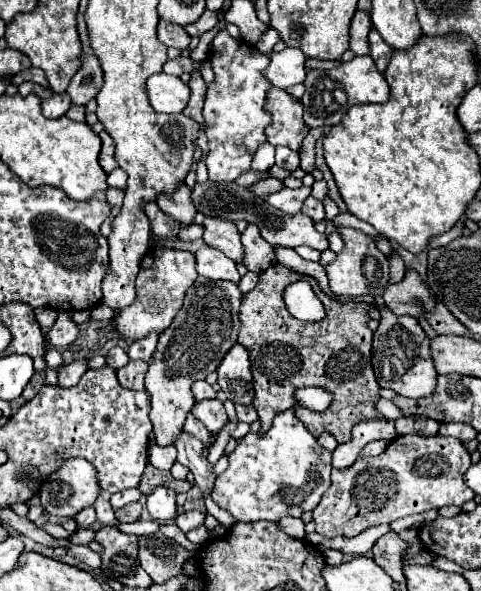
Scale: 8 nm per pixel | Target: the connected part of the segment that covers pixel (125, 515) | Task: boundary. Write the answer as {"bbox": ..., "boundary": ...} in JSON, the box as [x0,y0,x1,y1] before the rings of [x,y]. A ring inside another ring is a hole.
{"bbox":[116,501,142,523],"boundary":[[[136,501],[136,503],[130,503],[130,505],[124,505],[122,509],[116,511],[116,519],[120,523],[134,523],[140,519],[140,513],[142,513],[142,505]]]}

